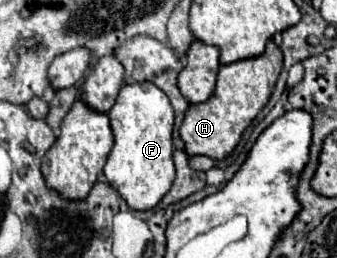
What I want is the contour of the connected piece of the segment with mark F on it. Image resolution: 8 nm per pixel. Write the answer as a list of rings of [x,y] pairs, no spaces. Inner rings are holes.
[[[154,83],[124,85],[108,117],[114,133],[114,147],[104,167],[106,179],[122,195],[130,209],[154,209],[166,191],[170,191],[176,175],[172,159],[174,111],[170,107],[170,101],[162,89],[154,87]]]

